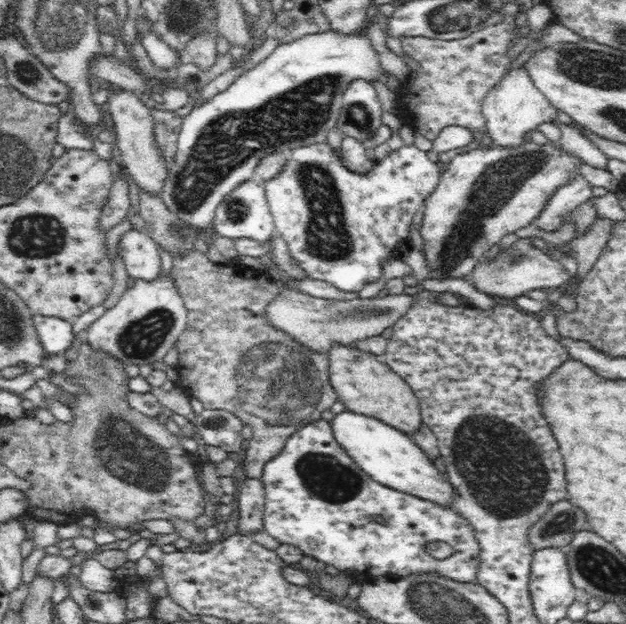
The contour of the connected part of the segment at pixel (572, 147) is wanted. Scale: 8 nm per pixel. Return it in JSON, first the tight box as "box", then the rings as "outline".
{"box":[552,120,609,169],"outline":[[[554,120],[552,123],[557,125],[561,131],[561,137],[557,141],[556,147],[568,152],[568,154],[578,156],[582,163],[598,169],[606,169],[609,157],[596,148],[588,137],[582,136],[576,128],[572,128],[570,125],[561,123],[558,120]]]}

